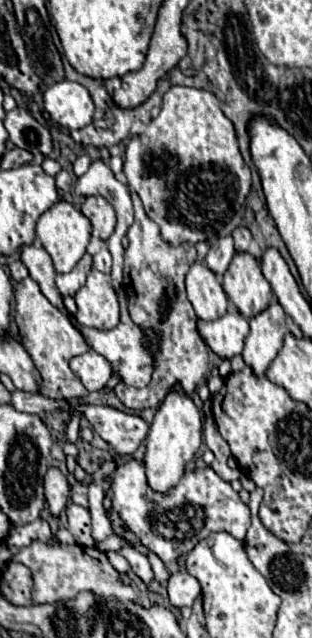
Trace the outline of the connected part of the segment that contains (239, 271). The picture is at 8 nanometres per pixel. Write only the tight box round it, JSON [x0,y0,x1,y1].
[222,253,274,319]

